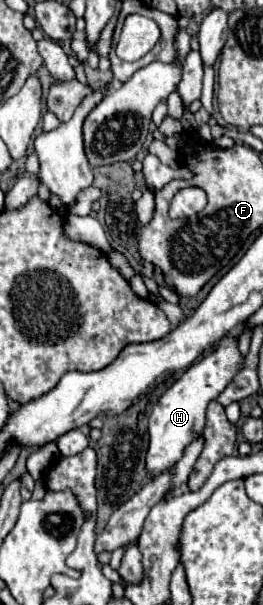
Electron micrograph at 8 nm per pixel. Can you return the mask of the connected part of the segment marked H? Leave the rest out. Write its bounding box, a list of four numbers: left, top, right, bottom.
[146,337,242,477]

